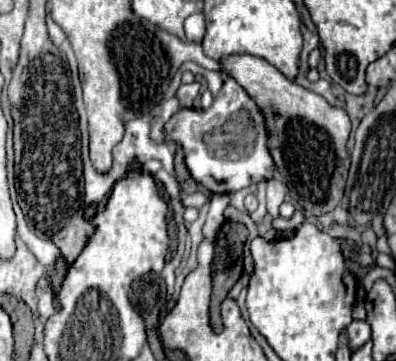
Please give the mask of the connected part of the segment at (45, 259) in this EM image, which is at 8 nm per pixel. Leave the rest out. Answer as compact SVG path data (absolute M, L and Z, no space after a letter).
M17 228L17 232L23 236L27 248L31 248L31 252L35 254L35 258L37 258L43 266L49 266L49 268L51 268L51 264L59 258L59 248L57 248L53 242L47 242L47 240L41 240L41 238L33 236L33 234L27 234L25 228L23 228L23 230Z

